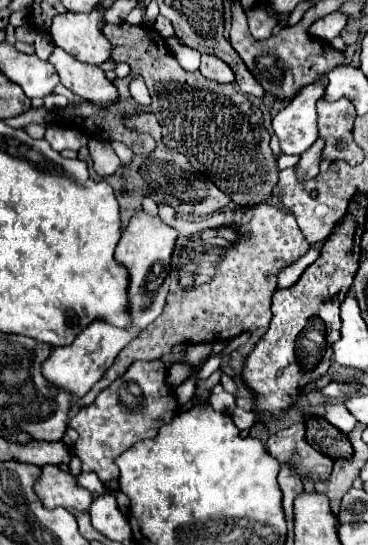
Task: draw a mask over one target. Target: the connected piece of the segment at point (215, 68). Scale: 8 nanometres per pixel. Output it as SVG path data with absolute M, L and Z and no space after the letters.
M202 54L202 66L200 66L200 72L202 76L206 76L208 80L214 80L218 84L230 84L234 82L234 72L232 68L218 60L216 56L208 56L208 54Z

